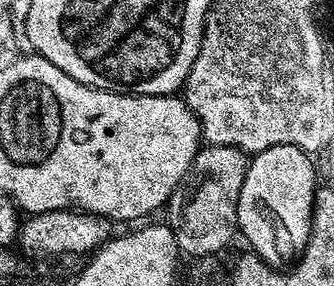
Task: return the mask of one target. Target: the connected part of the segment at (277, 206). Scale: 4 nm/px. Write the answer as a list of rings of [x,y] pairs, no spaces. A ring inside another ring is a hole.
[[[278,145],[277,147],[269,147],[265,151],[254,154],[247,162],[247,174],[245,175],[245,183],[241,183],[241,195],[237,199],[237,219],[239,220],[238,232],[241,237],[248,241],[250,252],[256,253],[259,258],[272,267],[282,266],[284,263],[291,263],[302,254],[303,248],[307,245],[307,240],[311,234],[311,213],[315,209],[315,190],[317,182],[315,182],[315,169],[317,173],[317,165],[304,149],[298,149],[292,145]]]

